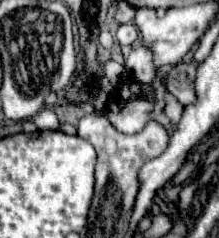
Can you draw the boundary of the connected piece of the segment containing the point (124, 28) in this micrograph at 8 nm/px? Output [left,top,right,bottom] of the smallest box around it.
[116,23,138,45]

